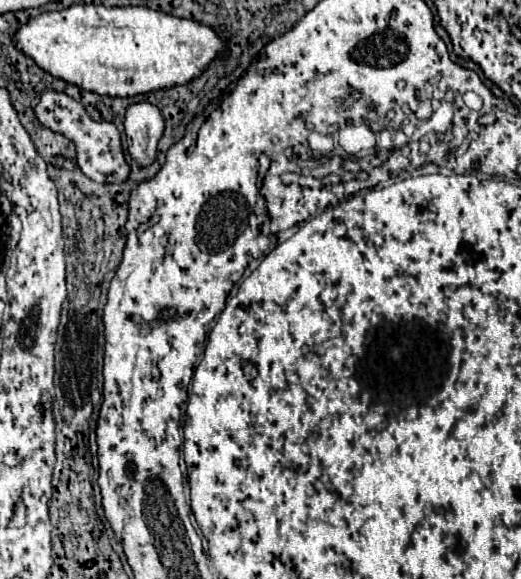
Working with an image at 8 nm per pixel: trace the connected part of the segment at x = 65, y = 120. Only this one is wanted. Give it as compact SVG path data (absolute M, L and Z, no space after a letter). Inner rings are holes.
M43 89L43 93L39 93L39 103L33 107L33 111L41 125L49 127L51 131L63 133L77 145L77 163L87 177L91 177L93 181L107 181L107 183L115 183L115 181L127 177L129 167L123 157L119 131L113 123L93 121L85 113L81 103L77 103L69 95L53 91L53 89Z

